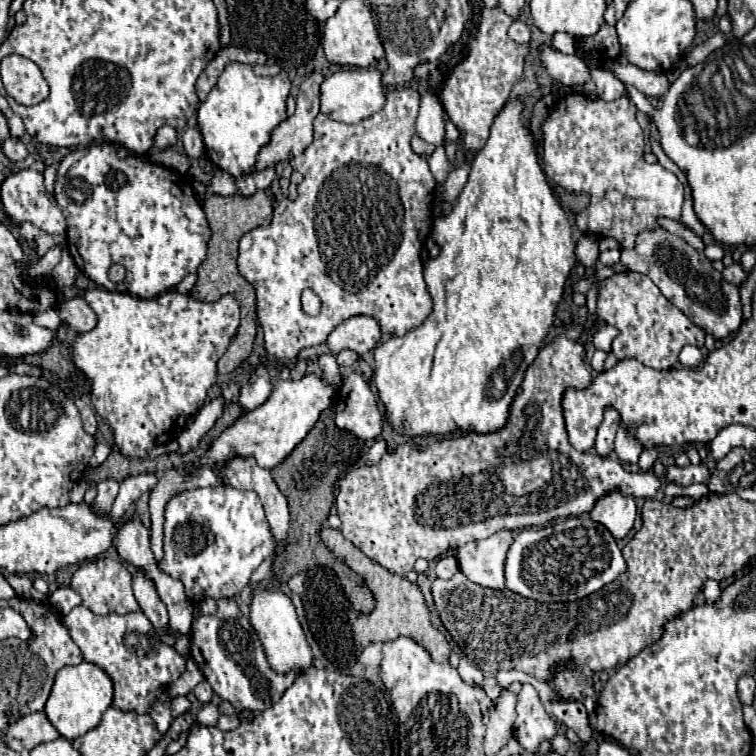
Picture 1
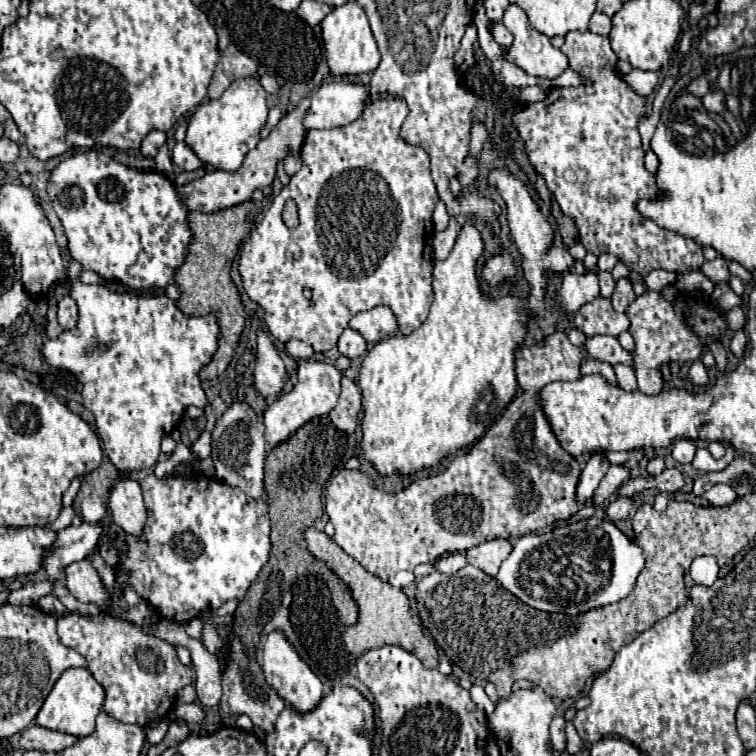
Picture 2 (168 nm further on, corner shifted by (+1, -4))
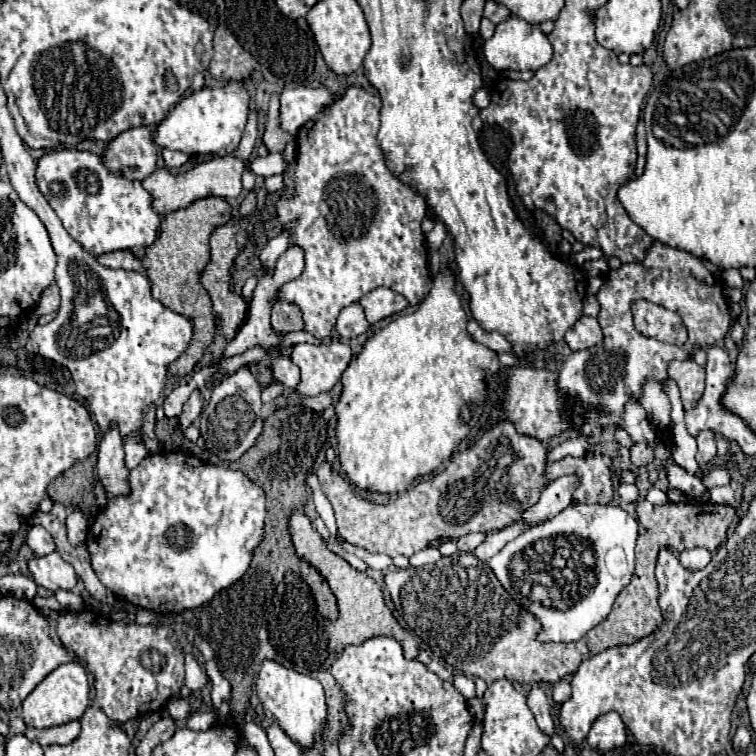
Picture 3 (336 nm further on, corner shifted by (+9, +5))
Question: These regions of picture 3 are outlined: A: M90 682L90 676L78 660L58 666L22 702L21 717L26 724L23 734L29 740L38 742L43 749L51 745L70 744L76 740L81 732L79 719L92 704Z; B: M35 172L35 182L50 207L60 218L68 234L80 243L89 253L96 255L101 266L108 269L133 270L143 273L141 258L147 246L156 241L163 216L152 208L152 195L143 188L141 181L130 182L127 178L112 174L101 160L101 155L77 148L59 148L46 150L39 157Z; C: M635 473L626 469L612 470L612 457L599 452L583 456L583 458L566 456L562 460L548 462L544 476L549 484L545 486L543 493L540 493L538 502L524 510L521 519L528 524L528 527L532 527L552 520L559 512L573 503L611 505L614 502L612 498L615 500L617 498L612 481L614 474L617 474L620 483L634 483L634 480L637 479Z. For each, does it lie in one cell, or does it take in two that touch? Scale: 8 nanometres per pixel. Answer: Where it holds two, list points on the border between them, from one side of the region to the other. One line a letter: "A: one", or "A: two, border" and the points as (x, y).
A: two, border (78, 720), (72, 719), (59, 725), (43, 728), (26, 727)
B: two, border (96, 256), (100, 253), (110, 252), (113, 249), (129, 249), (140, 259)
C: two, border (549, 483), (562, 475), (574, 474), (578, 482), (572, 493), (573, 502)

